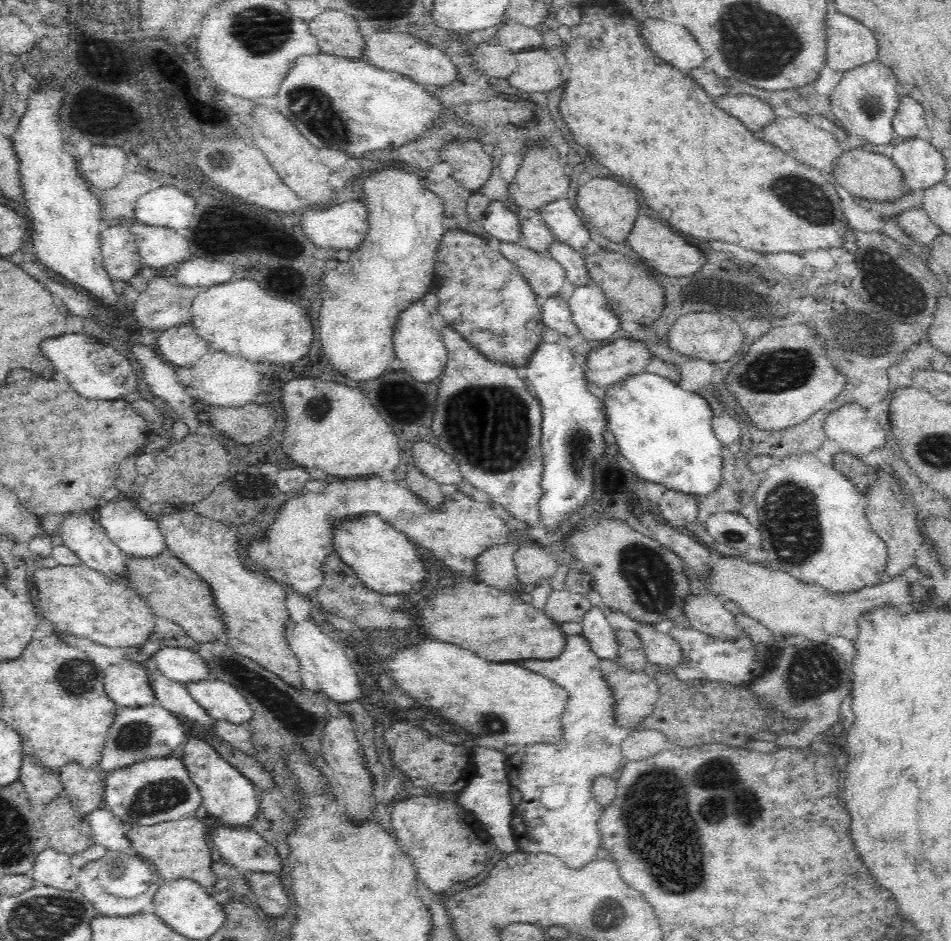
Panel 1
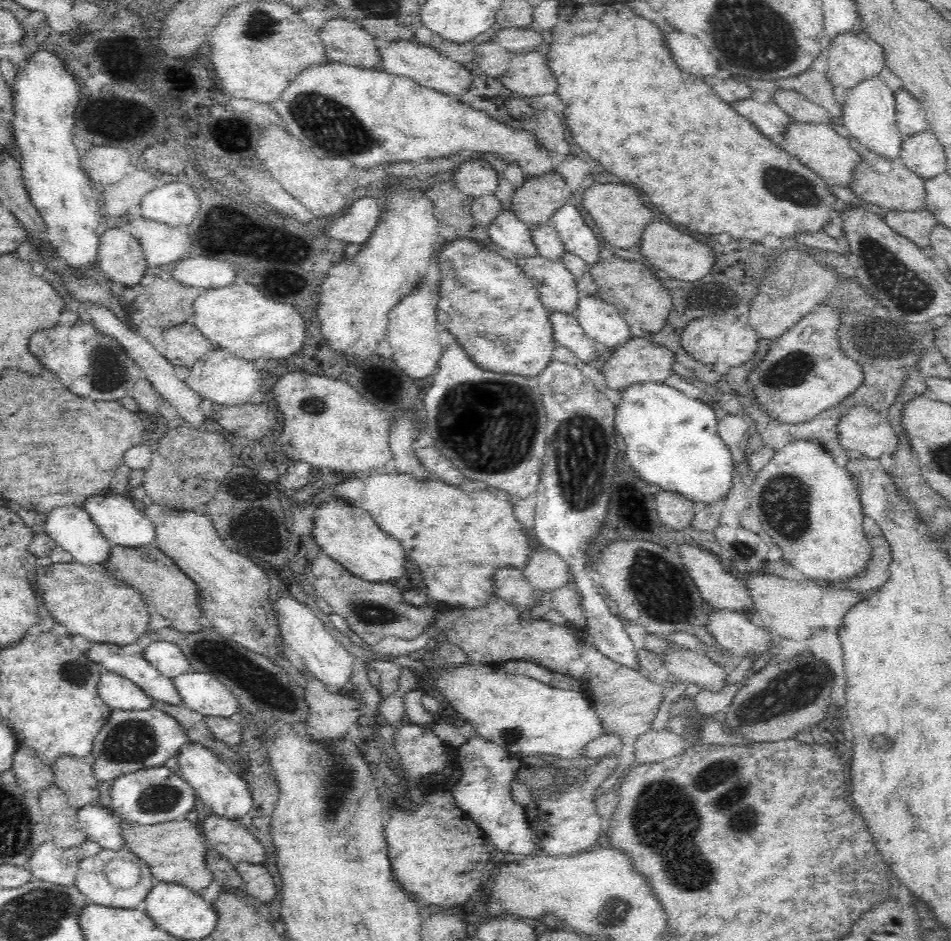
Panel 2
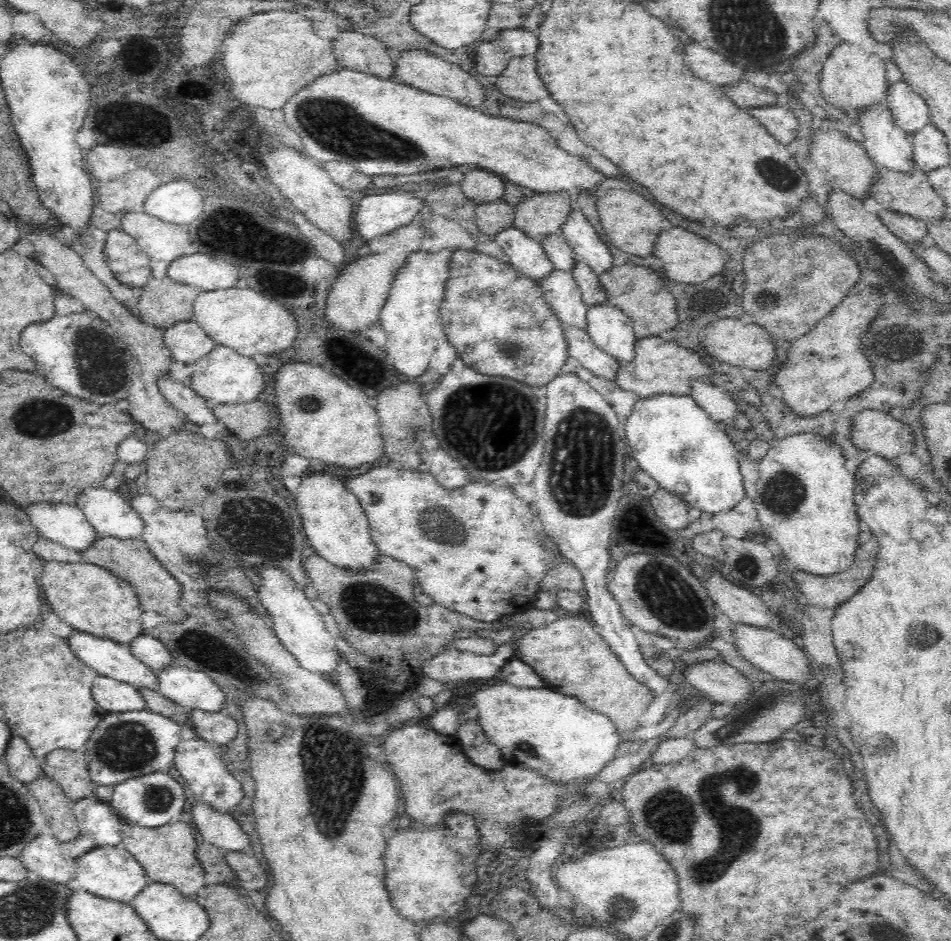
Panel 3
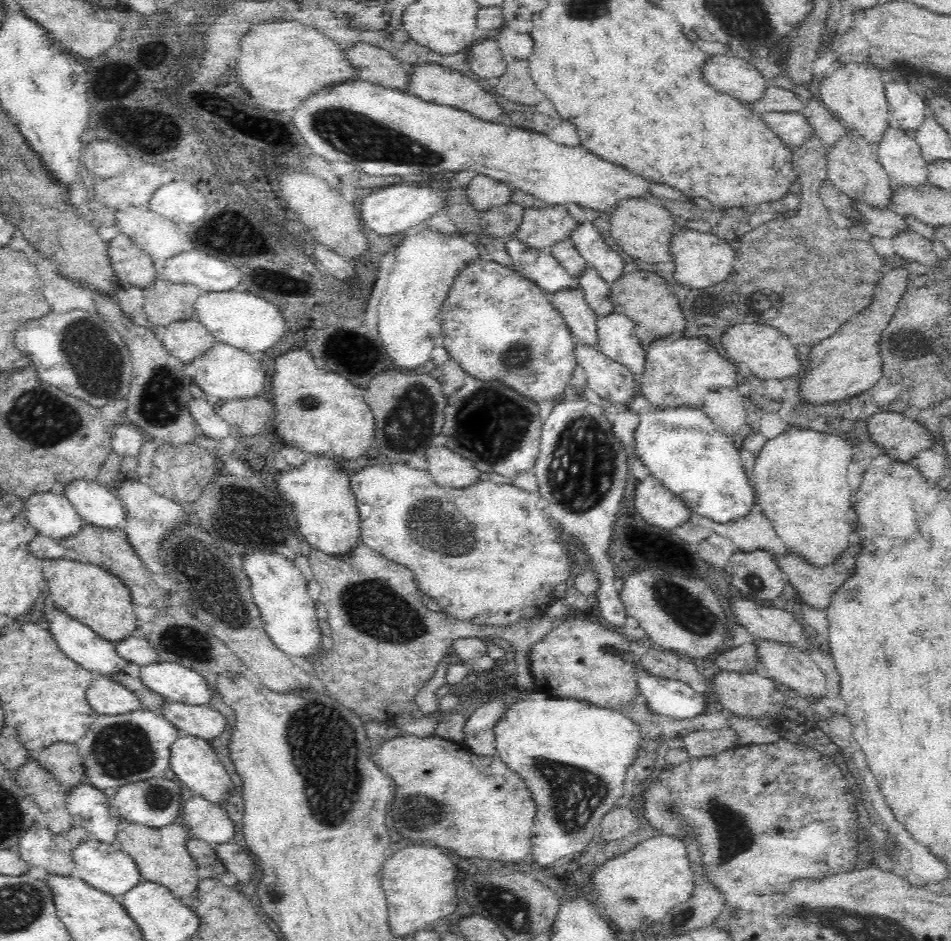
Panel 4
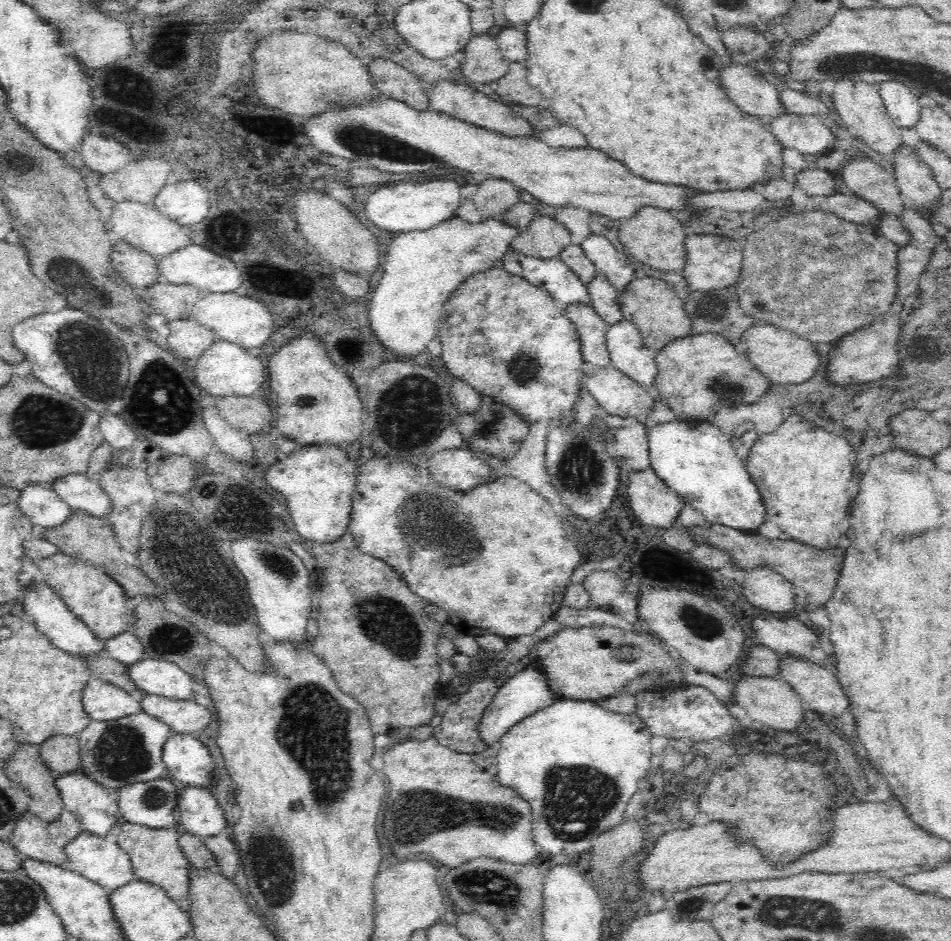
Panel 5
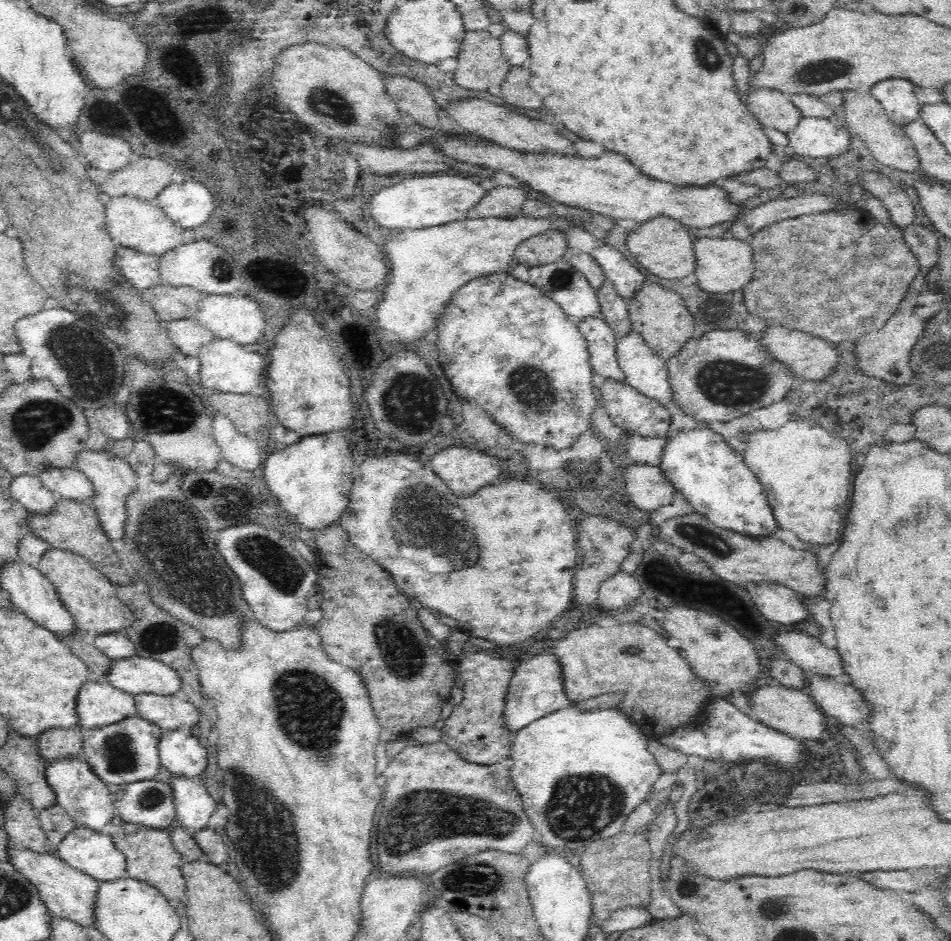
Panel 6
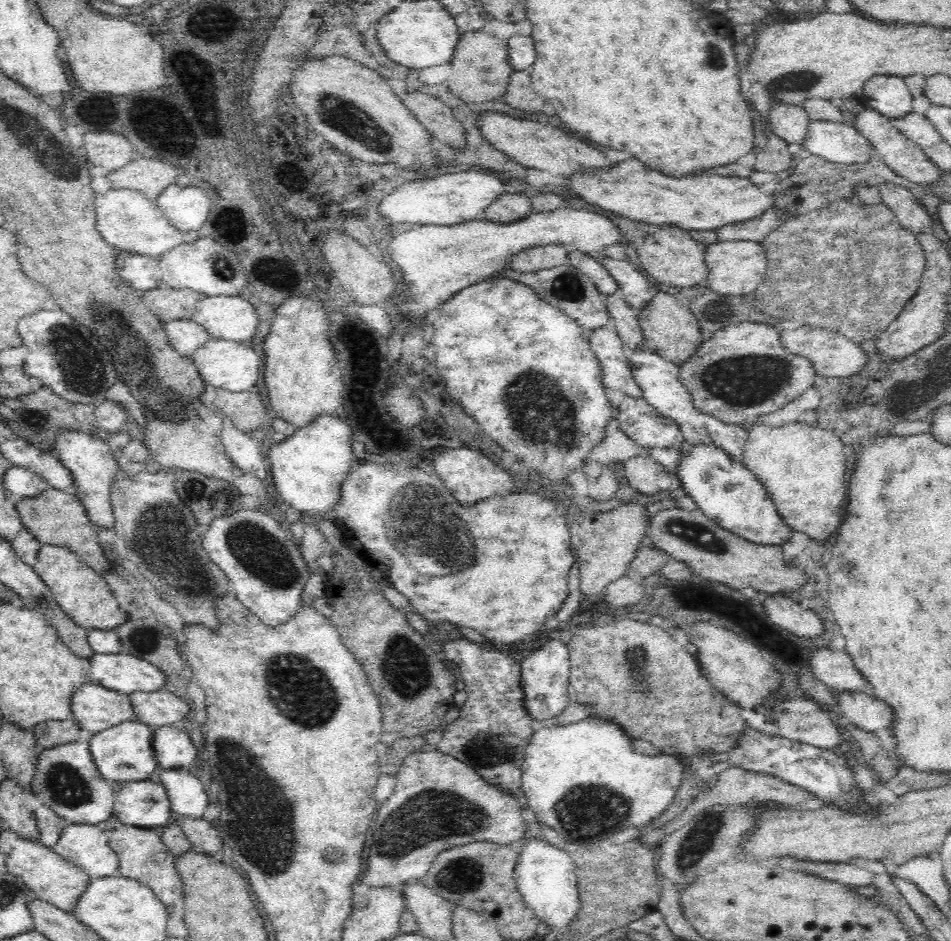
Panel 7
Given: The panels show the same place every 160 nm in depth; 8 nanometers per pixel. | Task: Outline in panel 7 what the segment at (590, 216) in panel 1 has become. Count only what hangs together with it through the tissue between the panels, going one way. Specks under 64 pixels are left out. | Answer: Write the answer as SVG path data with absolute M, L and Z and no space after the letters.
M678 225L662 226L661 232L648 234L641 247L636 249L638 265L646 270L655 283L680 288L696 288L702 285L708 269L705 266L703 246L697 243L689 231Z

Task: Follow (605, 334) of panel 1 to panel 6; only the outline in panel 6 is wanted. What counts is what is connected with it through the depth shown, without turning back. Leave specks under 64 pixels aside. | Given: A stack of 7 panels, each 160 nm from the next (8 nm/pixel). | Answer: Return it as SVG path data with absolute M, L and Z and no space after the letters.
M630 328L625 335L617 337L615 353L617 363L624 373L624 380L630 384L630 386L636 388L636 390L642 394L660 401L662 404L671 400L668 371L665 370L666 359L653 353L638 331Z

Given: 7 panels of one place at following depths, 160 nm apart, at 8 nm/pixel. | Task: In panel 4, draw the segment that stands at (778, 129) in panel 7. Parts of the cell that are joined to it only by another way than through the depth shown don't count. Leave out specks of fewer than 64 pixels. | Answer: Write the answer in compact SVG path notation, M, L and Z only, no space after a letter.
M730 54L708 56L702 64L702 78L744 105L758 100L770 83L746 59Z

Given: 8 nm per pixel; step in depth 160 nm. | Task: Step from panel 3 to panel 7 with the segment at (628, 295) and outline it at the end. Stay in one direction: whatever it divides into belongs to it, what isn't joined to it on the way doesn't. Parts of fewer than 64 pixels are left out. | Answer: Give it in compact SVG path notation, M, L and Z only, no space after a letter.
M655 289L654 296L636 313L641 328L641 344L664 360L681 365L703 341L698 321L688 308L688 302L666 290Z

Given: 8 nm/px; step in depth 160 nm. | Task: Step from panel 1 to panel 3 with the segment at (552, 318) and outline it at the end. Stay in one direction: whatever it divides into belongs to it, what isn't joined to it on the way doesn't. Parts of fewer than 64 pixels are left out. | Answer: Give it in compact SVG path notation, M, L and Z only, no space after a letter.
M567 326L563 330L565 341L568 344L568 354L580 361L580 364L594 375L604 376L615 380L618 359L596 347L589 337L587 329L576 326Z

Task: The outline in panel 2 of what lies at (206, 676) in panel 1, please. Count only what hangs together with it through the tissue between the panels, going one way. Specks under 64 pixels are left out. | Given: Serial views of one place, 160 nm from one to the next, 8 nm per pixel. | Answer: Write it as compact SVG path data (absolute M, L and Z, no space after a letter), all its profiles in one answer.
M152 642L144 649L144 658L152 663L164 676L178 678L182 674L194 672L190 660L182 654L182 650L174 644Z

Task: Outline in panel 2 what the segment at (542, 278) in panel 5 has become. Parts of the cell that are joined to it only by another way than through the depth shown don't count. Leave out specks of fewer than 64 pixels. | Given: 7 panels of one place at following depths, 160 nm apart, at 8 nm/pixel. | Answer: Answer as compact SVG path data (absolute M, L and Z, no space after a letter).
M502 209L502 212L479 233L487 235L490 241L496 242L501 248L506 248L515 257L538 255L529 225L514 215L512 210Z

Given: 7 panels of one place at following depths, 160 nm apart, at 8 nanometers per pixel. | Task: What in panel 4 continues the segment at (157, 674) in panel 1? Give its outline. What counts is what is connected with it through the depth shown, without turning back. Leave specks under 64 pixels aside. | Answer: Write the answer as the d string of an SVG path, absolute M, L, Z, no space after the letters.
M44 608L42 613L44 613L46 621L50 623L49 630L52 636L56 637L56 641L58 641L62 651L72 660L75 660L82 668L89 670L95 675L104 677L118 676L118 674L137 675L138 667L118 654L115 642L104 640L90 627L78 623L78 621L68 617L66 613L59 609L52 608L52 610L48 610Z

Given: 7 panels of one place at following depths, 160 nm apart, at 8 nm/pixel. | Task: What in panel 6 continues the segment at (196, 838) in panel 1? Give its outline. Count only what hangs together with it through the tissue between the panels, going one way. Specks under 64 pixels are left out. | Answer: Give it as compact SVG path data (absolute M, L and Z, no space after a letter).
M125 823L118 833L112 835L116 848L126 857L128 876L147 882L160 889L161 893L171 902L185 901L187 884L185 883L182 866L186 860L176 850L169 832L163 829L151 829L143 825Z

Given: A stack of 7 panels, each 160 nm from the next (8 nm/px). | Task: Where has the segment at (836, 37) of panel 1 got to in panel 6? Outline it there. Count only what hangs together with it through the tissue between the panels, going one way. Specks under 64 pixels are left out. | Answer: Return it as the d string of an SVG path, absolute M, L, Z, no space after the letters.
M868 89L845 90L844 95L844 116L848 128L865 143L865 147L872 153L872 156L886 166L903 170L904 172L916 172L919 169L916 149L909 140L907 133L902 126L890 120L888 113L882 104L871 94Z

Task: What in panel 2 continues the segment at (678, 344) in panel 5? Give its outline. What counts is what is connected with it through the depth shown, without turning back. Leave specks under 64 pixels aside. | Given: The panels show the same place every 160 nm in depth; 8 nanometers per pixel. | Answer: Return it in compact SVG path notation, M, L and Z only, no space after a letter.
M647 336L632 337L624 346L617 346L616 352L608 362L602 366L602 374L606 386L612 390L624 390L628 385L641 383L642 381L660 381L664 383L673 370L673 354L668 350L656 346Z

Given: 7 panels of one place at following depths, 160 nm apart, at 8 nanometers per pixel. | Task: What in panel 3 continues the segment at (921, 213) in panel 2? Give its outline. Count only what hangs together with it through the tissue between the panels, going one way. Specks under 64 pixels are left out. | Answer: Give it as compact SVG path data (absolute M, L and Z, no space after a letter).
M887 209L880 210L880 212L878 212L878 216L882 219L882 222L888 227L888 230L892 231L892 233L894 233L896 236L898 236L898 238L901 238L903 241L907 241L909 244L912 242L922 241L922 238L924 238L924 236L928 236L929 223L934 221L934 220L927 221L924 219L914 218L910 215L898 213L895 211L890 211Z

